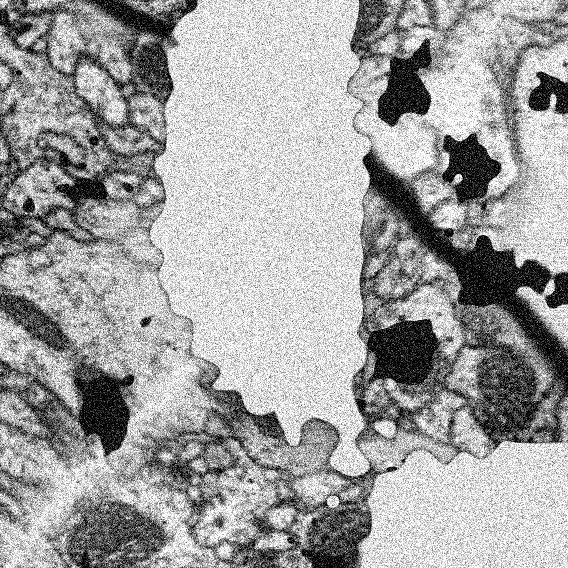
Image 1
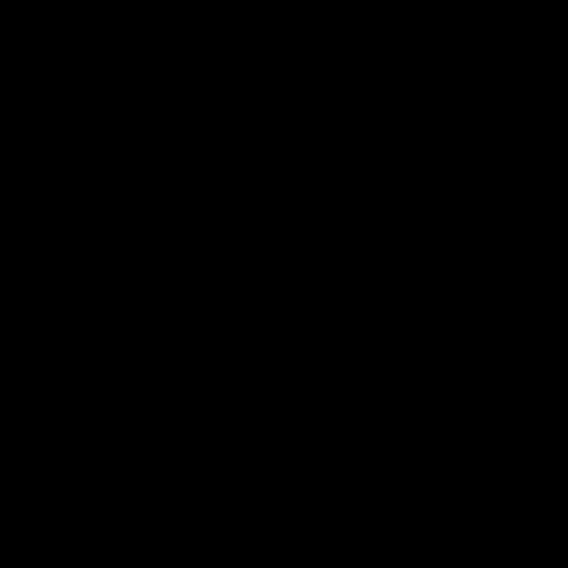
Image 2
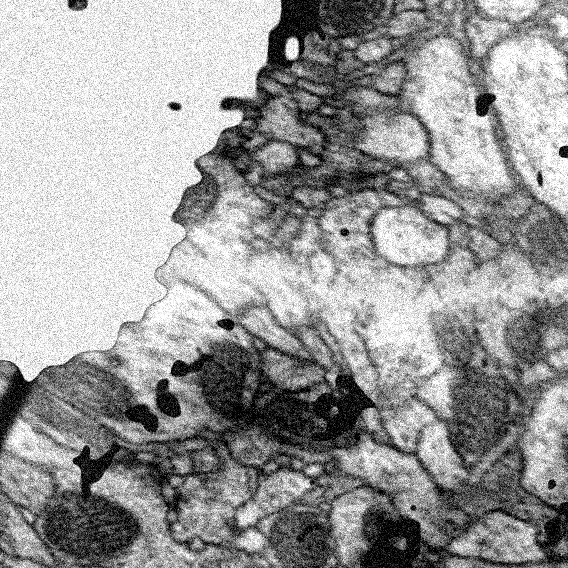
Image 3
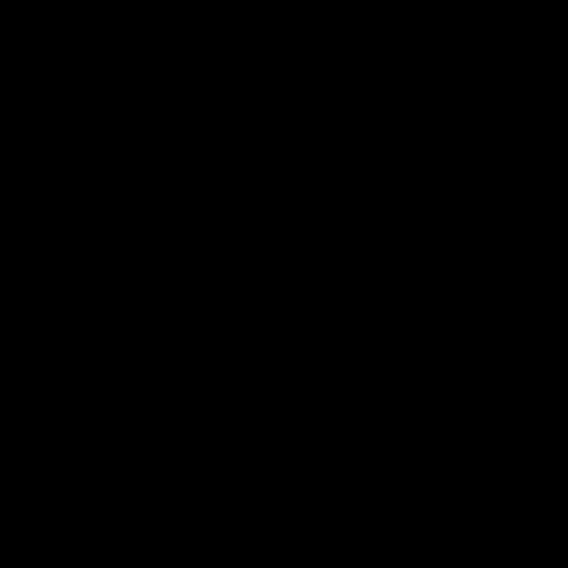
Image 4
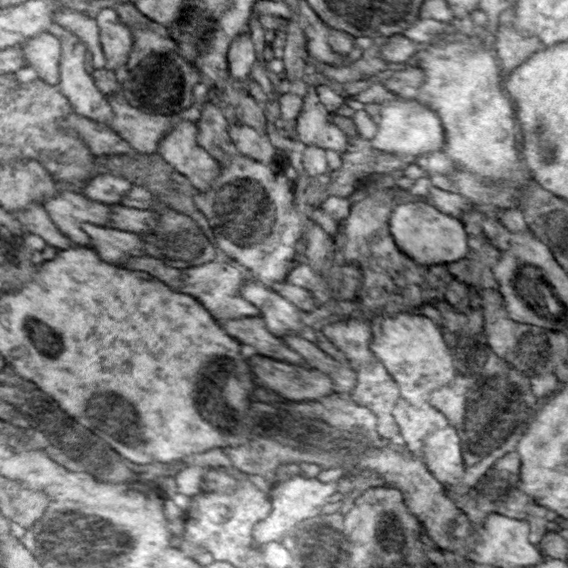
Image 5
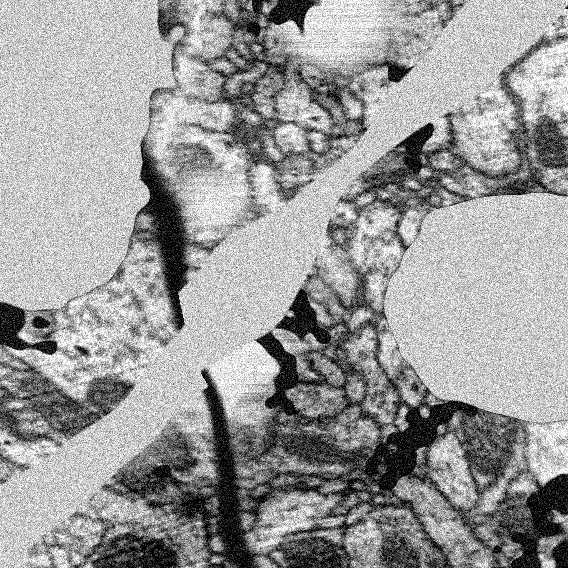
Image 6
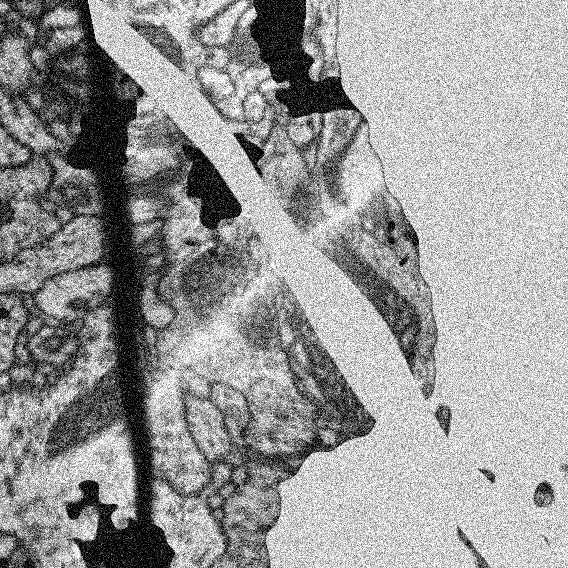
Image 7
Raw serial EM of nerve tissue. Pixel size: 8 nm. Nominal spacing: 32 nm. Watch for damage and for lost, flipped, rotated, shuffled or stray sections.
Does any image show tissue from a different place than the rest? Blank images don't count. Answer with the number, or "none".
7

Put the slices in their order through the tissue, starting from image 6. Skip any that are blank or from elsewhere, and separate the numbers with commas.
6, 5, 3, 1

